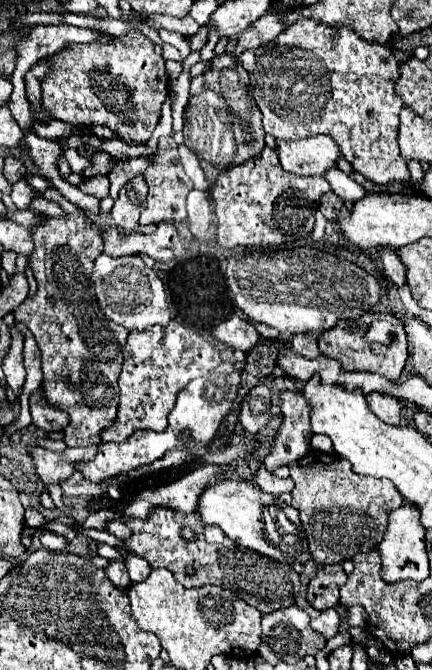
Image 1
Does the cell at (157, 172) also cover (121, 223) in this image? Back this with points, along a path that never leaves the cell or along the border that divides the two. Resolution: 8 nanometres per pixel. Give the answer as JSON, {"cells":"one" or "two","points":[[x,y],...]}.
{"cells":"two","points":[[139,225],[140,217],[142,216],[142,213],[144,212],[146,206],[148,192],[146,181],[144,181],[144,178],[141,175]]}

